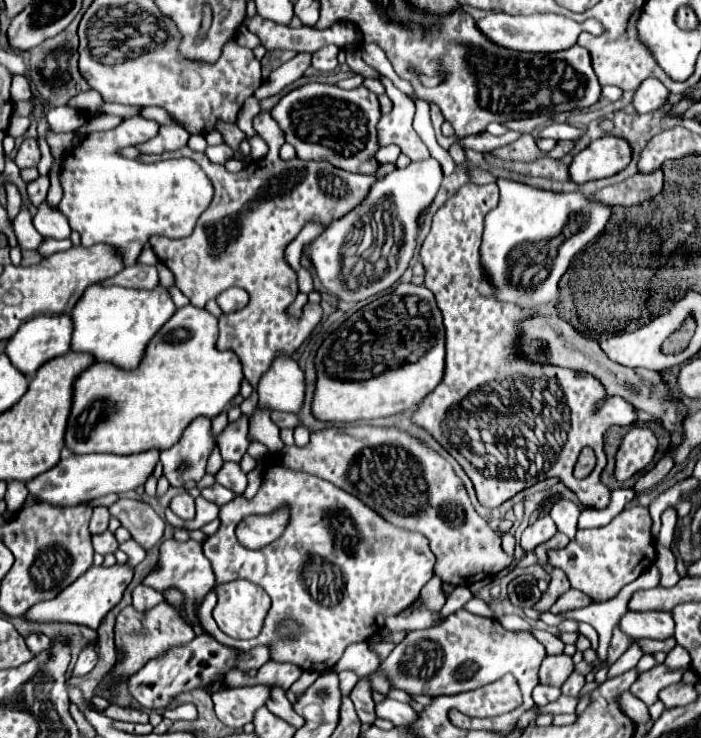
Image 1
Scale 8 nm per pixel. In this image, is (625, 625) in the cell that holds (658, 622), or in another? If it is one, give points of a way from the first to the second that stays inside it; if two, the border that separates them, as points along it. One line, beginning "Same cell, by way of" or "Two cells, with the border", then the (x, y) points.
Same cell, by way of (642, 630)

